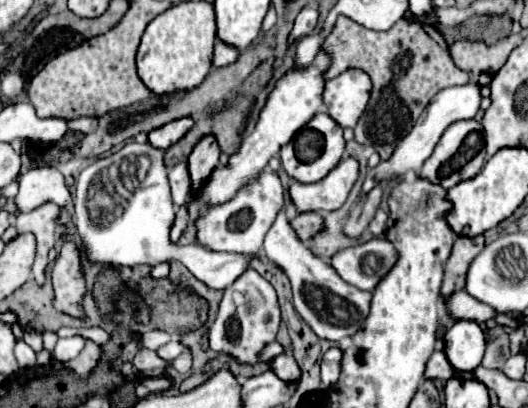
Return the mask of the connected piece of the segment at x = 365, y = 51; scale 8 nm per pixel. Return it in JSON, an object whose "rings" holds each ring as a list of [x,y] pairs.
{"rings":[[[339,16],[323,46],[333,56],[331,68],[325,74],[327,80],[343,74],[349,66],[361,68],[371,76],[373,92],[367,110],[355,126],[355,140],[373,146],[381,160],[387,160],[393,154],[439,90],[469,82],[469,74],[459,70],[449,56],[449,46],[439,30],[431,24],[421,24],[409,18],[401,18],[391,30],[375,32],[351,22],[347,16]]]}

